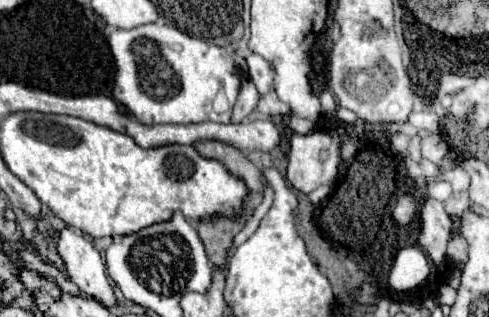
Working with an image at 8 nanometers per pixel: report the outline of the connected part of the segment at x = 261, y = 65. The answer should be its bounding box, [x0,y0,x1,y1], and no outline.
[245,54,273,94]

